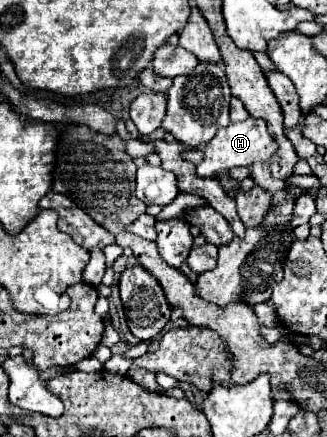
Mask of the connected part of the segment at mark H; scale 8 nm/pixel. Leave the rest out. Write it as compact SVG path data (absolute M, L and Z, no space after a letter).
M249 117L249 119L241 121L241 123L229 123L227 127L219 129L215 133L215 137L207 145L203 145L199 149L205 153L205 159L201 161L201 165L197 165L197 175L199 177L211 177L215 173L229 171L233 167L241 167L241 165L247 167L247 165L251 165L255 161L267 161L277 151L277 143L269 135L267 123Z

